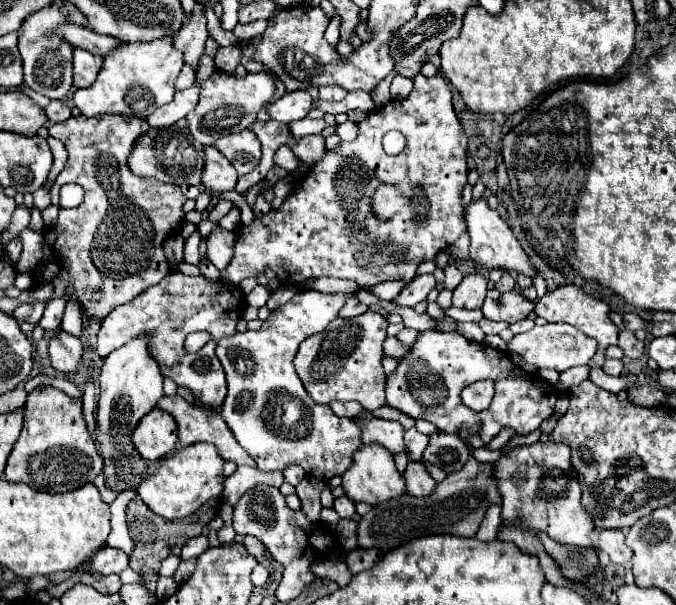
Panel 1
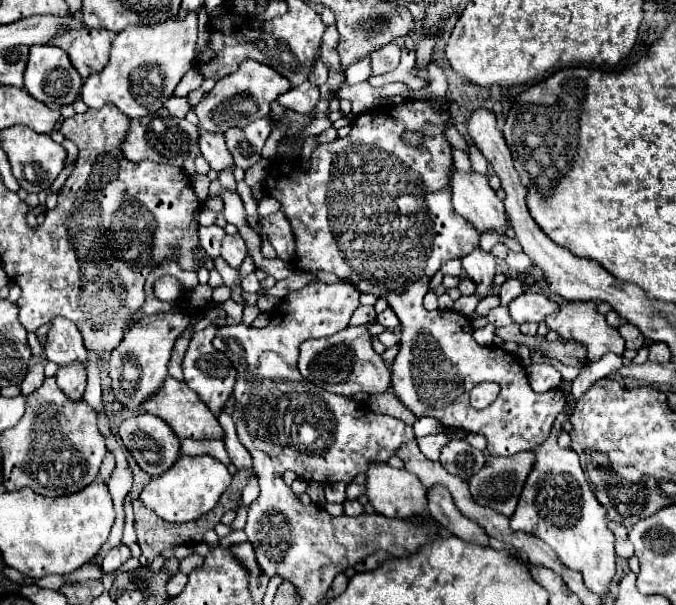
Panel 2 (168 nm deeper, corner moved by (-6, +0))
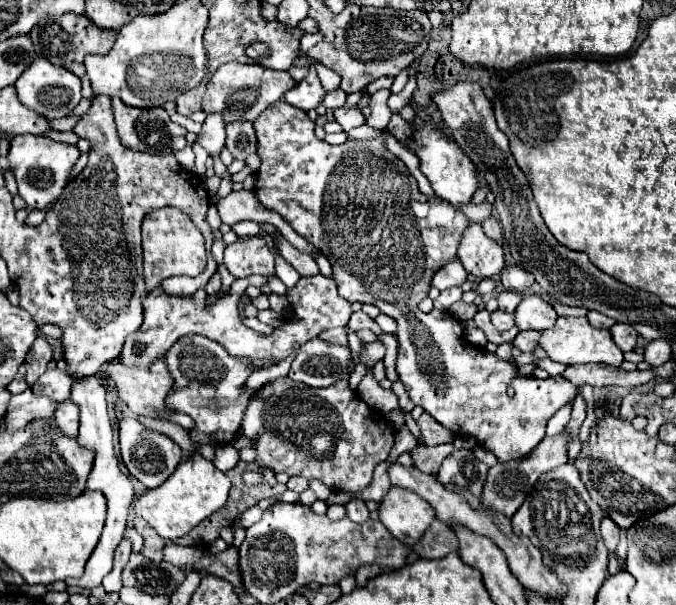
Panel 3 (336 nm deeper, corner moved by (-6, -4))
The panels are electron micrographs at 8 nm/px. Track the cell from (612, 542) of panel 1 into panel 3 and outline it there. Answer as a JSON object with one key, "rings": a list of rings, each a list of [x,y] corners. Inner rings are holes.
{"rings":[[[610,517],[602,519],[602,539],[604,539],[606,549],[610,553],[614,553],[616,545],[618,545],[618,525],[614,525],[614,521],[610,521]]]}

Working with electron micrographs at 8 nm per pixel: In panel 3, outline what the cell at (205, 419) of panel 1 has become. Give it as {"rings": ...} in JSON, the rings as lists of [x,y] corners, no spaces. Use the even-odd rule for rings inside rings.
{"rings":[[[116,357],[106,363],[106,377],[114,381],[118,397],[128,405],[132,413],[144,417],[158,417],[158,411],[168,411],[166,397],[172,389],[172,377],[166,369],[164,359],[158,357],[158,361],[152,361],[148,367],[126,367],[122,365],[122,357]]]}

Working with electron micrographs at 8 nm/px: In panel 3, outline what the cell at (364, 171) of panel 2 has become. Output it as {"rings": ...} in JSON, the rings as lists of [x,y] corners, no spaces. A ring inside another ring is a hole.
{"rings":[[[278,101],[278,105],[270,105],[270,109],[266,109],[266,113],[262,113],[262,117],[258,117],[258,121],[254,121],[254,129],[256,129],[256,137],[258,137],[258,155],[262,159],[262,165],[256,173],[256,185],[254,185],[254,195],[256,199],[266,207],[266,209],[272,209],[276,211],[278,215],[282,215],[284,221],[288,221],[292,225],[292,229],[302,235],[304,239],[308,239],[318,251],[322,251],[332,269],[334,269],[334,281],[338,285],[338,291],[342,293],[342,297],[346,297],[346,301],[350,303],[370,303],[374,307],[378,307],[382,313],[388,313],[388,317],[396,319],[398,323],[398,341],[400,341],[400,349],[398,349],[398,357],[396,357],[396,371],[400,375],[400,381],[404,383],[410,399],[414,405],[420,405],[426,413],[430,413],[440,425],[444,425],[446,429],[450,429],[454,435],[468,435],[468,437],[474,437],[482,447],[490,449],[500,463],[506,463],[506,461],[512,461],[512,459],[522,459],[526,457],[546,435],[546,423],[548,419],[560,409],[564,407],[566,403],[570,403],[576,395],[578,395],[578,389],[562,379],[562,377],[548,377],[548,379],[536,379],[534,375],[530,377],[518,377],[516,373],[516,367],[510,365],[508,361],[504,359],[498,359],[496,355],[488,353],[486,349],[478,349],[474,345],[470,345],[464,337],[464,329],[462,322],[458,319],[454,319],[450,313],[446,311],[430,311],[430,313],[422,313],[418,309],[418,301],[422,301],[422,297],[428,295],[430,291],[430,281],[434,277],[434,273],[448,261],[456,259],[456,249],[460,245],[460,239],[462,239],[462,233],[464,229],[468,227],[468,217],[462,215],[458,209],[454,209],[454,205],[450,205],[448,201],[442,201],[438,197],[434,197],[432,201],[420,193],[418,185],[416,185],[416,179],[410,175],[408,167],[398,159],[394,157],[388,149],[386,149],[386,133],[380,135],[380,139],[374,139],[374,141],[356,141],[356,139],[348,139],[346,143],[342,145],[330,145],[326,141],[320,141],[316,135],[314,135],[314,121],[308,119],[306,111],[302,109],[296,109],[294,105],[286,105],[286,101]],[[508,387],[514,389],[514,397],[508,395]]]}

